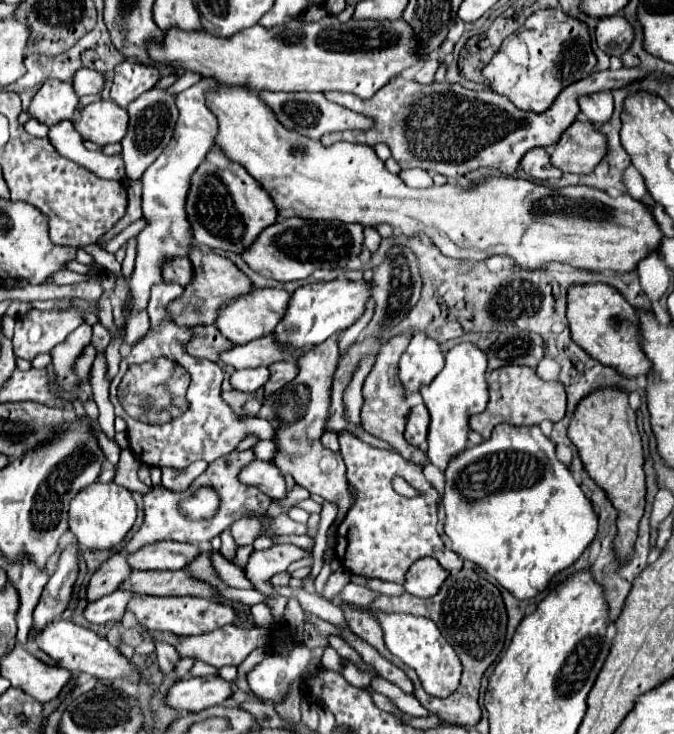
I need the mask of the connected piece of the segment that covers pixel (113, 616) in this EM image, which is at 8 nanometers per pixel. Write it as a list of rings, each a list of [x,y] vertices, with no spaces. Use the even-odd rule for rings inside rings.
[[[116,590],[108,596],[102,596],[100,600],[94,600],[88,604],[84,616],[92,624],[104,624],[104,622],[118,622],[126,610],[126,604],[136,594],[132,590]]]

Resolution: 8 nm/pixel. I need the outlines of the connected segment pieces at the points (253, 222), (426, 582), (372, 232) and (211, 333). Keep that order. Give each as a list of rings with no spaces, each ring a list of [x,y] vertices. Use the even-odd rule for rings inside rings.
[[[214,146],[214,152],[206,156],[206,164],[194,174],[186,212],[190,212],[190,224],[194,224],[194,240],[198,244],[232,252],[248,248],[250,240],[276,220],[276,208],[270,194],[240,164],[226,160],[218,146]]]
[[[430,556],[418,558],[406,572],[404,590],[414,596],[420,596],[420,598],[430,598],[438,592],[438,588],[446,580],[446,576],[448,576],[448,572],[438,564],[438,560],[430,558]]]
[[[364,228],[364,244],[370,248],[370,252],[374,252],[380,244],[380,234],[376,232],[376,228]]]
[[[214,324],[196,326],[192,332],[194,332],[194,340],[190,340],[186,352],[194,358],[206,358],[206,360],[218,362],[222,352],[234,348],[234,344],[230,340],[226,340]]]

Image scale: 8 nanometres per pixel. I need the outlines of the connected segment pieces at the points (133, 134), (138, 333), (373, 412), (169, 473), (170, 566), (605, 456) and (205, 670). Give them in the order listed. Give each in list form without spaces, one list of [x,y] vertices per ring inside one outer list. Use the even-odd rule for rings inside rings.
[[[152,88],[138,96],[130,106],[130,128],[126,138],[122,140],[122,158],[126,164],[126,174],[132,180],[140,180],[142,172],[162,154],[166,144],[170,142],[174,134],[174,124],[178,120],[178,108],[176,108],[176,94],[168,92],[168,88]]]
[[[130,312],[126,318],[126,342],[128,346],[136,346],[142,336],[148,332],[150,320],[146,312]]]
[[[396,336],[388,344],[382,346],[382,350],[376,356],[376,362],[372,366],[372,372],[366,376],[364,386],[362,386],[364,404],[362,404],[360,418],[362,418],[362,426],[366,432],[386,440],[394,450],[402,452],[402,456],[406,456],[406,460],[414,460],[416,464],[424,466],[426,454],[422,454],[418,448],[406,444],[406,440],[404,440],[404,426],[406,426],[406,416],[410,412],[410,406],[406,402],[402,384],[398,384],[398,360],[400,360],[402,352],[406,350],[408,342],[410,342],[410,336]]]
[[[198,460],[198,462],[192,462],[188,468],[182,468],[182,470],[162,468],[162,484],[170,490],[182,492],[192,484],[194,478],[198,478],[206,470],[206,466],[208,464],[204,460]]]
[[[158,542],[134,552],[134,556],[130,556],[130,566],[134,570],[182,570],[200,552],[202,550],[194,544]]]
[[[600,388],[596,392],[590,392],[582,402],[578,402],[572,422],[568,426],[568,438],[578,448],[578,454],[584,462],[586,472],[596,480],[600,488],[606,490],[608,498],[612,500],[614,508],[620,512],[618,516],[618,536],[614,540],[614,548],[618,552],[620,560],[628,560],[632,556],[636,532],[638,532],[638,520],[644,514],[644,494],[646,494],[646,474],[642,470],[644,456],[642,456],[642,438],[636,426],[636,410],[628,404],[628,394],[620,388]]]
[[[194,662],[194,666],[188,672],[188,676],[208,676],[208,674],[218,674],[218,670],[204,662]]]

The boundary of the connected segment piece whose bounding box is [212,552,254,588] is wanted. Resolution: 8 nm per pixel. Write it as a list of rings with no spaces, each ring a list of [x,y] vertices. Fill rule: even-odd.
[[[212,552],[212,564],[214,564],[214,568],[218,570],[220,578],[222,578],[228,586],[232,586],[232,588],[254,588],[254,584],[246,578],[244,572],[236,570],[236,566],[232,566],[230,562],[224,562],[224,560],[222,560],[222,554]]]

